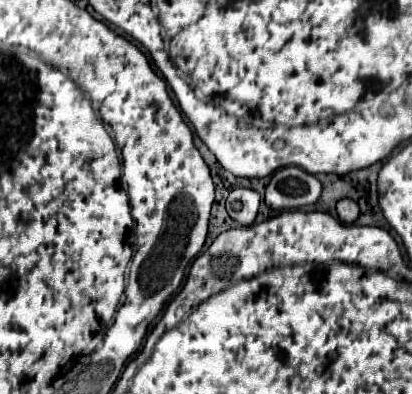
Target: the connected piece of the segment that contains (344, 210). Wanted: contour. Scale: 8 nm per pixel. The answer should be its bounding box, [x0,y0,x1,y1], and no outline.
[336,199,358,225]

